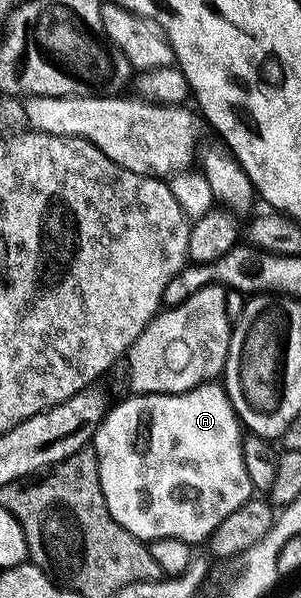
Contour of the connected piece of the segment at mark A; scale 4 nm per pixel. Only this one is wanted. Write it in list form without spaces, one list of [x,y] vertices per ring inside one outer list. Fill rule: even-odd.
[[[214,381],[204,382],[202,386],[194,386],[192,390],[187,390],[184,394],[140,394],[130,396],[124,402],[119,402],[108,409],[99,429],[94,434],[93,449],[99,457],[99,483],[101,492],[105,496],[105,504],[117,520],[120,531],[126,532],[132,539],[147,540],[159,538],[179,538],[181,541],[190,544],[207,540],[211,533],[230,513],[236,512],[247,501],[253,498],[253,487],[250,482],[249,473],[245,468],[245,456],[243,455],[244,427],[241,425],[238,416],[235,415],[234,408],[231,407],[231,401],[227,391],[222,385]],[[139,414],[147,414],[147,426],[139,427]],[[141,437],[149,438],[149,444],[141,448]]]

